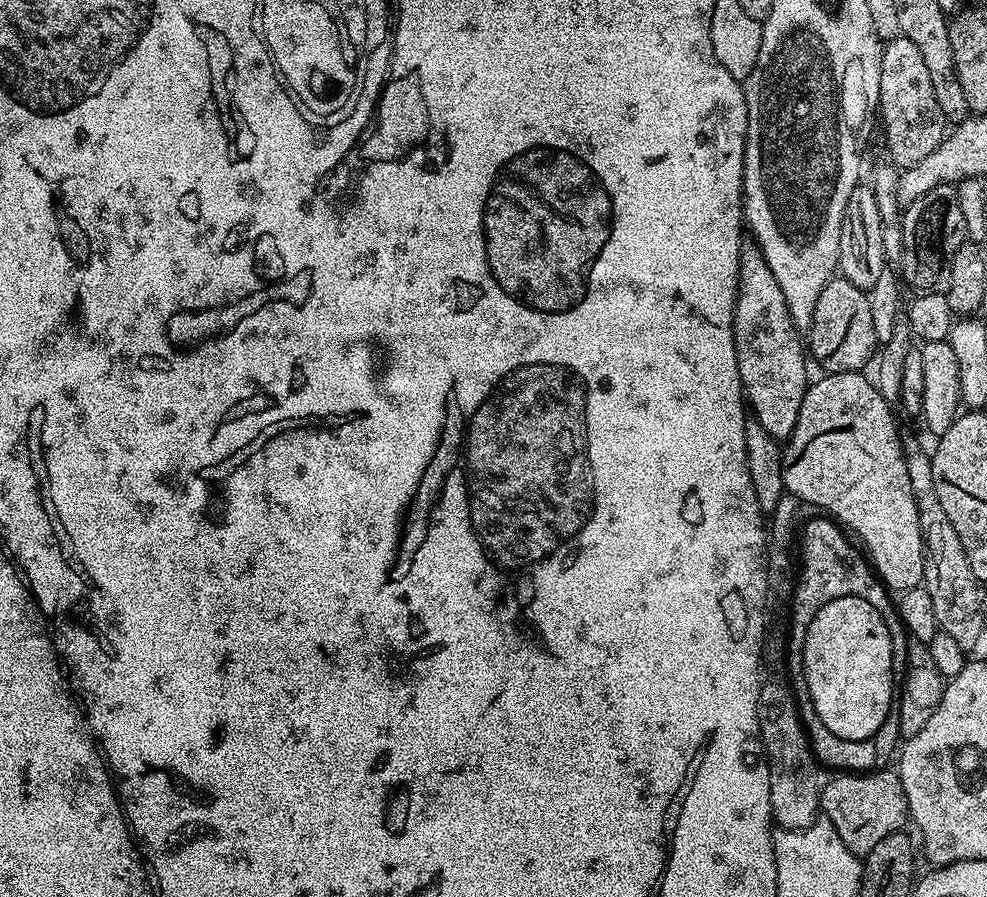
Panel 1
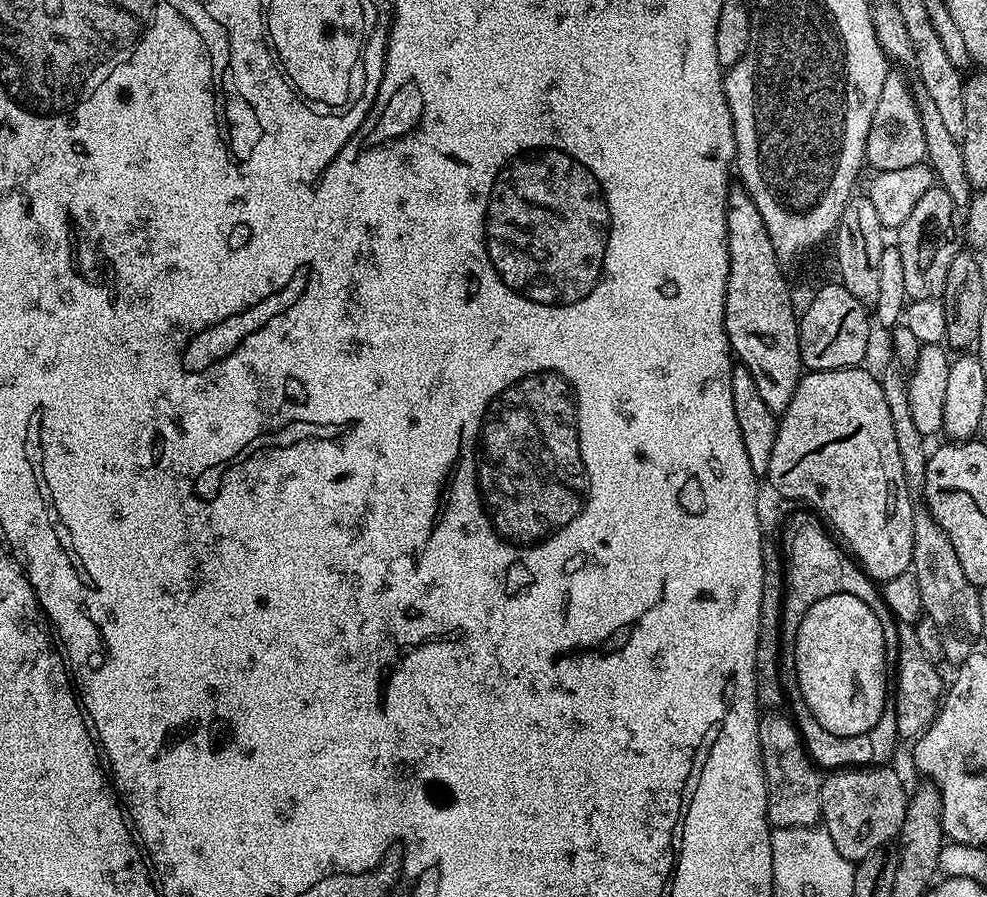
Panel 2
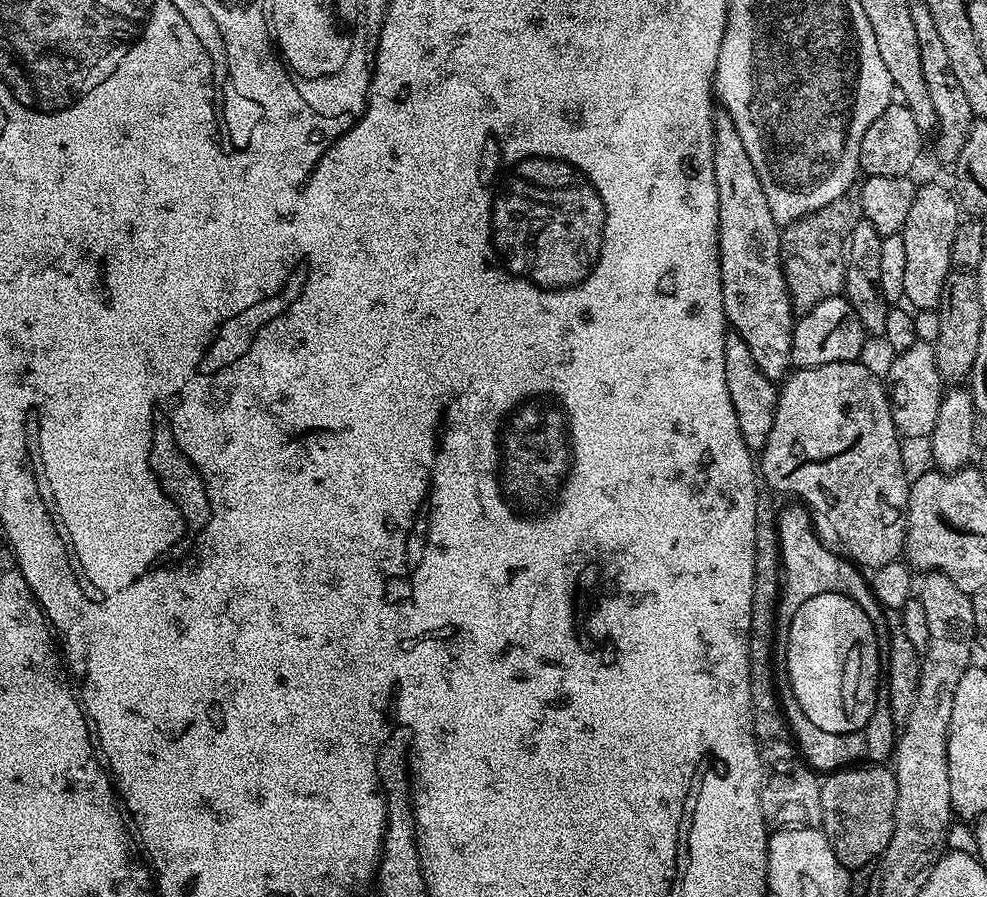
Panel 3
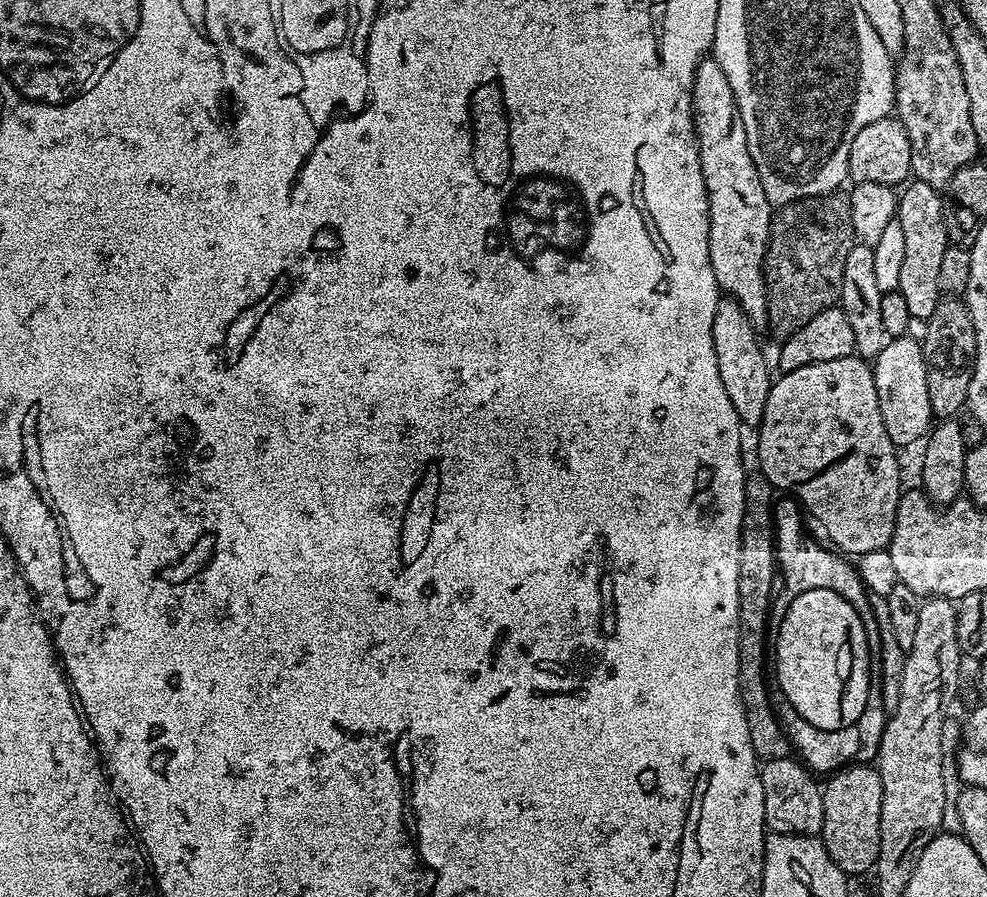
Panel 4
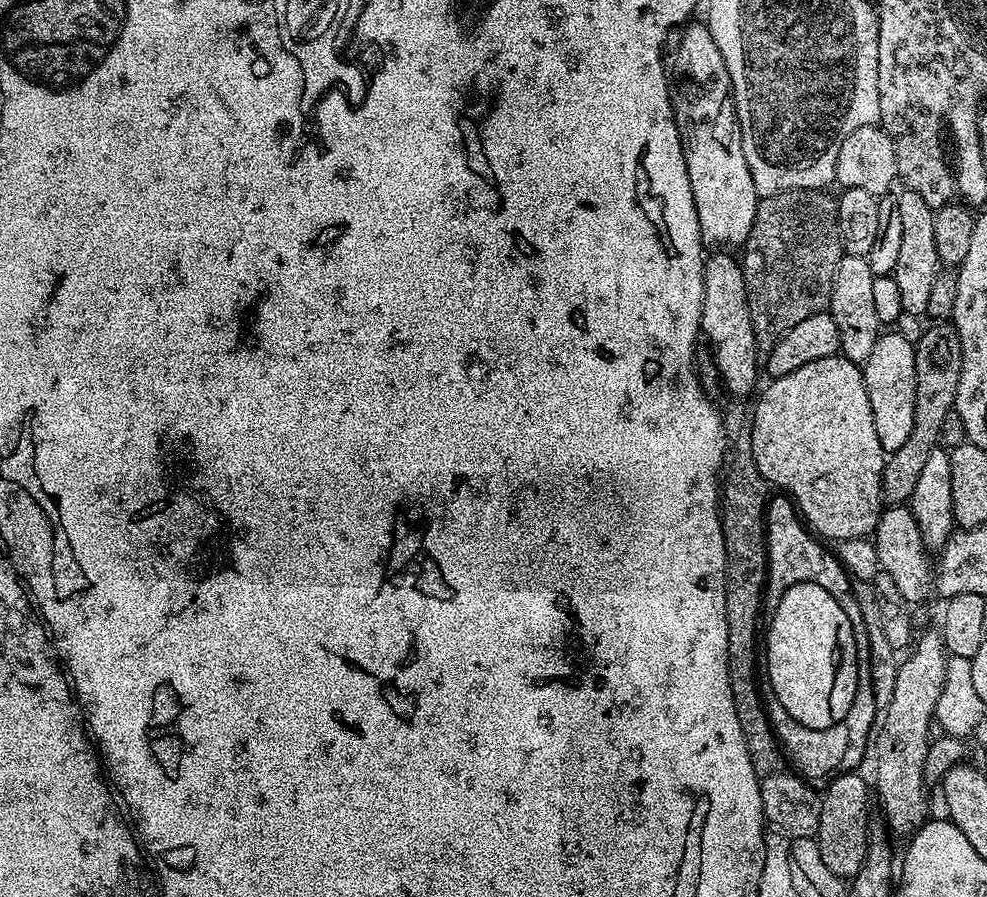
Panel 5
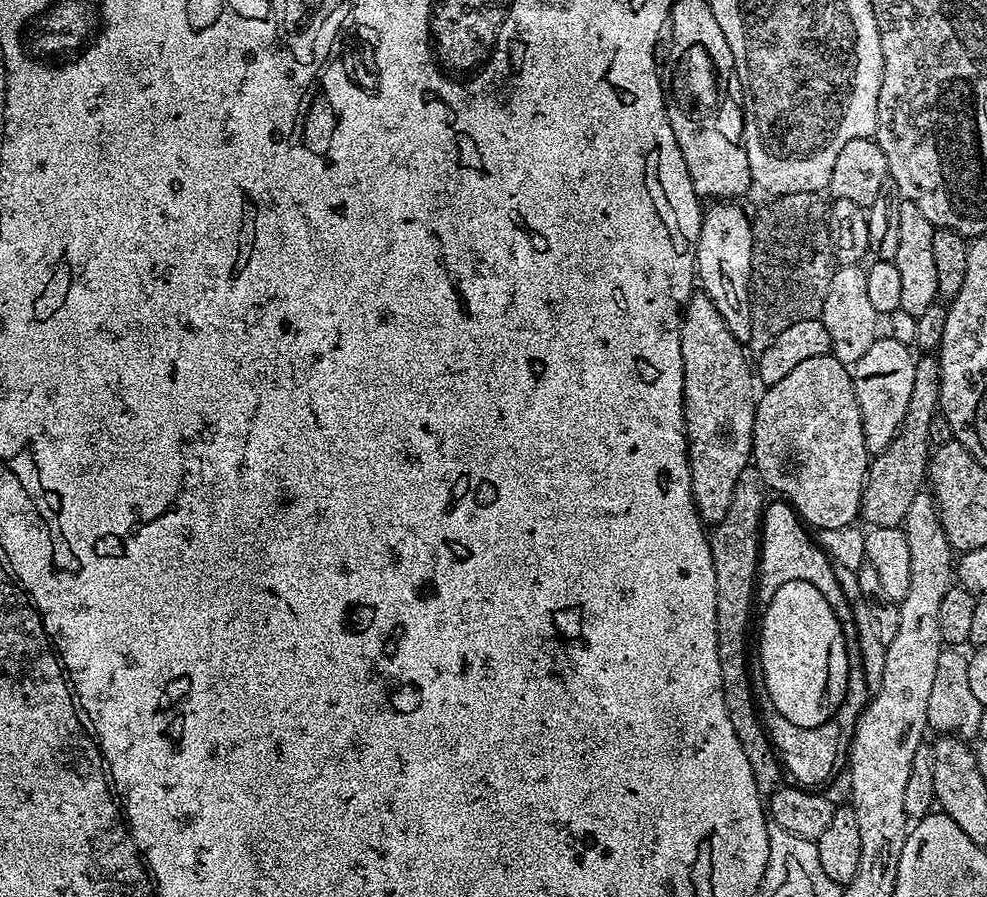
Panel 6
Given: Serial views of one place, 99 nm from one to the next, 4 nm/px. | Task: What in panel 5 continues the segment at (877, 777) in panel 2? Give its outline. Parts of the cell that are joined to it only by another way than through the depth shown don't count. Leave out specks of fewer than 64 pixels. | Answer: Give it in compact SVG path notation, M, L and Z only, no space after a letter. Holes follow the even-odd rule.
M848 770L843 774L836 774L827 781L828 793L823 793L820 802L820 821L818 822L818 830L814 837L818 850L822 854L822 862L826 862L826 870L830 870L830 874L841 878L851 878L858 874L858 870L862 870L862 862L866 858L866 850L868 849L868 830L870 827L870 819L868 820L868 792L870 796L870 784L860 777L861 773L856 770Z

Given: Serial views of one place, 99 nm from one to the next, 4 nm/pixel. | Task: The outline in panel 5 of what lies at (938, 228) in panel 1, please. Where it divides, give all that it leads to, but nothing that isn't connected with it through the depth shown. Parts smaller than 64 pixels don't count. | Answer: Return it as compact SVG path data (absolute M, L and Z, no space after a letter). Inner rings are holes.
M907 190L901 193L896 196L896 201L898 202L898 214L902 221L902 247L898 249L898 266L894 275L902 297L902 310L923 317L930 306L930 293L934 287L934 278L942 271L938 258L938 246L934 246L936 213L926 202L926 198L922 198L922 194Z

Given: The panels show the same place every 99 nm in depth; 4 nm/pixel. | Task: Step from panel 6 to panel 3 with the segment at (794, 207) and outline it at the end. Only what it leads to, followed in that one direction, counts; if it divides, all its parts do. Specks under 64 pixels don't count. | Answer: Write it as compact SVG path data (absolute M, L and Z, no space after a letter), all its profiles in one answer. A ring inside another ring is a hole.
M857 178L847 188L846 194L834 202L810 212L787 225L781 231L780 264L793 311L803 314L826 298L843 293L845 282L845 250L854 226L863 219L861 190L864 180Z

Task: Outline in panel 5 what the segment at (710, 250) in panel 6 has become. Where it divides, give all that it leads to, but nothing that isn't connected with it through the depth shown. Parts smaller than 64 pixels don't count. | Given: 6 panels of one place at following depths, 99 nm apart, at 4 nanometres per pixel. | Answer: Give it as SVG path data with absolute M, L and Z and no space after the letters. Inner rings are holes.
M716 250L704 261L704 305L700 319L700 331L703 339L708 339L712 346L712 354L716 358L716 368L724 379L724 384L736 396L748 396L755 393L756 375L762 372L756 352L754 330L751 326L750 306L747 305L746 282L743 280L743 270L737 257L727 256L727 251Z

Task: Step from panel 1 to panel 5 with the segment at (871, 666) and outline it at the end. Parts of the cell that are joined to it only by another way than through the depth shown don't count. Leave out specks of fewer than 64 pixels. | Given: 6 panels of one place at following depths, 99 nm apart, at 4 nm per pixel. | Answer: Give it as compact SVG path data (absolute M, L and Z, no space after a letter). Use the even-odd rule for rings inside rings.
M798 582L782 594L778 606L770 613L769 620L772 621L768 624L766 679L770 682L770 686L774 686L774 694L778 702L782 702L782 710L786 710L786 714L790 714L794 722L802 722L802 726L810 726L814 730L824 730L828 726L834 726L835 723L844 723L846 713L854 702L854 690L858 690L858 650L854 646L854 630L850 630L850 618L846 618L846 610L842 610L842 606L838 606L838 602L834 602L834 598L826 590L822 590L822 586L814 586L814 582Z

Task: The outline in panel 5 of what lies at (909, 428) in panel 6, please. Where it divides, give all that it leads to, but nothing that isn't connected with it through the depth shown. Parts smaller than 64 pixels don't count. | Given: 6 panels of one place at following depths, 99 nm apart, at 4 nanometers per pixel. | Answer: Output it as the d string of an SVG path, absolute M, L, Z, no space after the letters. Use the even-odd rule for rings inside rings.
M932 322L923 329L920 339L914 345L914 378L916 397L914 398L914 430L897 452L891 453L884 462L884 495L888 502L908 502L918 483L918 474L926 458L941 443L940 427L948 411L955 409L958 382L962 378L964 359L962 342L956 333L956 325L951 322Z

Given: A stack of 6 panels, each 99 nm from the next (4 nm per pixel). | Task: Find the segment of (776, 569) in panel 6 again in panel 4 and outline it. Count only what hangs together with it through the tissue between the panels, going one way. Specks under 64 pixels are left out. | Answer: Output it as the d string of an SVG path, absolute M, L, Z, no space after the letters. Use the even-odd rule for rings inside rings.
M780 499L775 501L772 510L772 523L776 542L778 576L782 584L784 580L784 592L786 595L773 595L772 607L768 613L769 625L780 625L788 609L789 598L798 594L806 594L806 590L818 590L819 588L834 590L842 598L846 598L846 602L850 602L850 606L854 606L854 610L858 610L858 614L862 618L862 626L866 630L868 660L880 660L880 620L878 615L876 616L875 610L872 609L871 602L873 603L873 601L870 599L868 589L861 582L860 575L843 555L837 554L831 547L828 547L829 549L823 548L818 541L811 540L808 537L808 532L804 529L805 513L795 499Z

